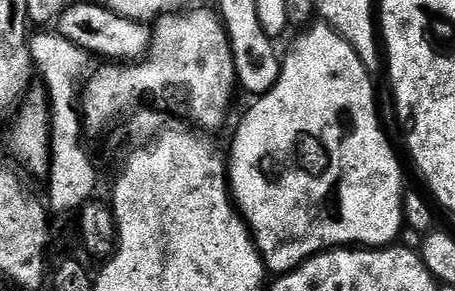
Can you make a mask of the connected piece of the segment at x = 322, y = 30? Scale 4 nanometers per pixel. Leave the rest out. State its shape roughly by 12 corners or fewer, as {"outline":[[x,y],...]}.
{"outline":[[315,22],[229,147],[264,269],[396,243],[372,73]]}

